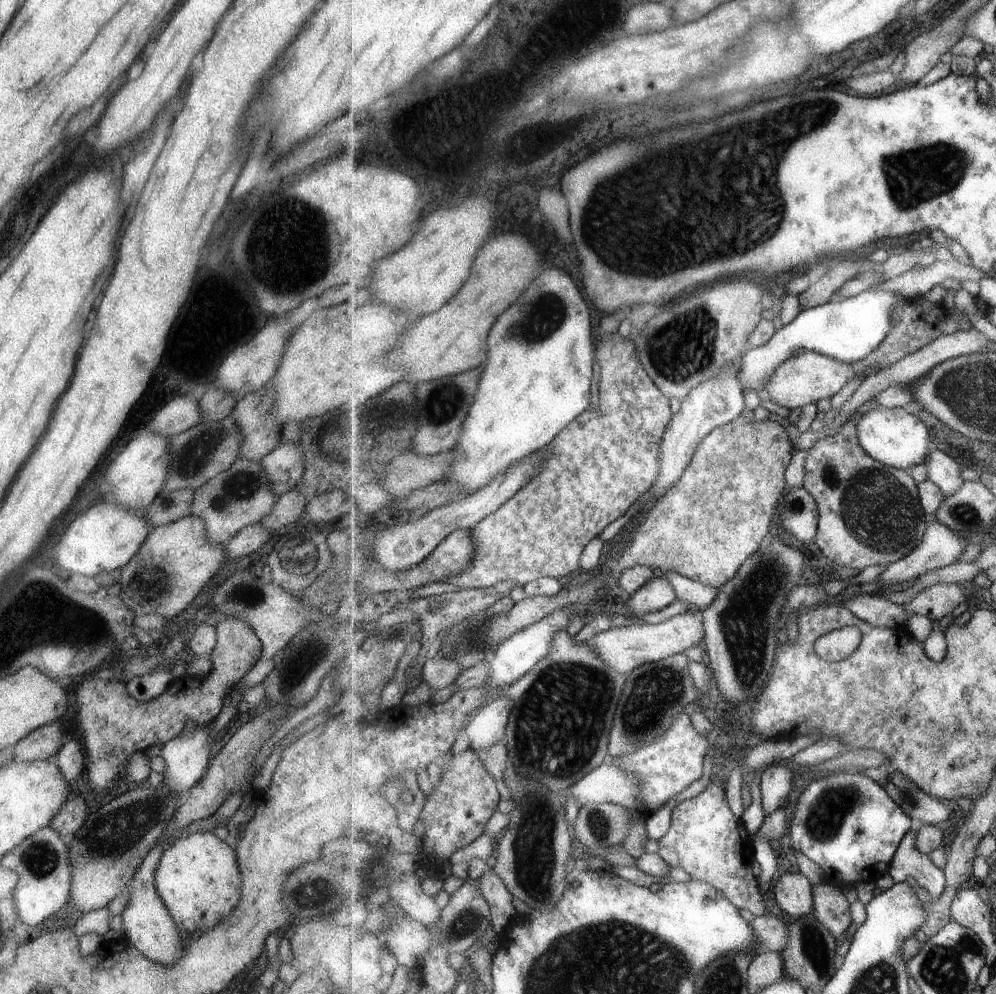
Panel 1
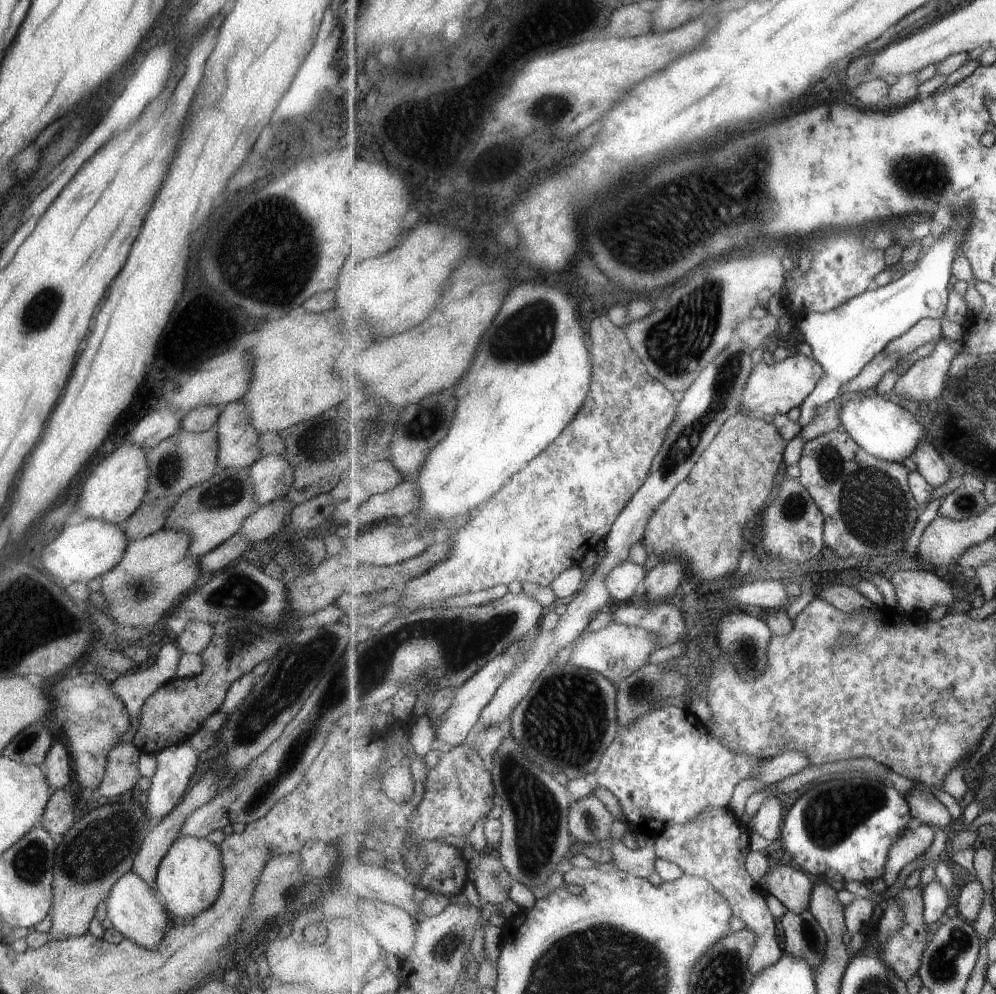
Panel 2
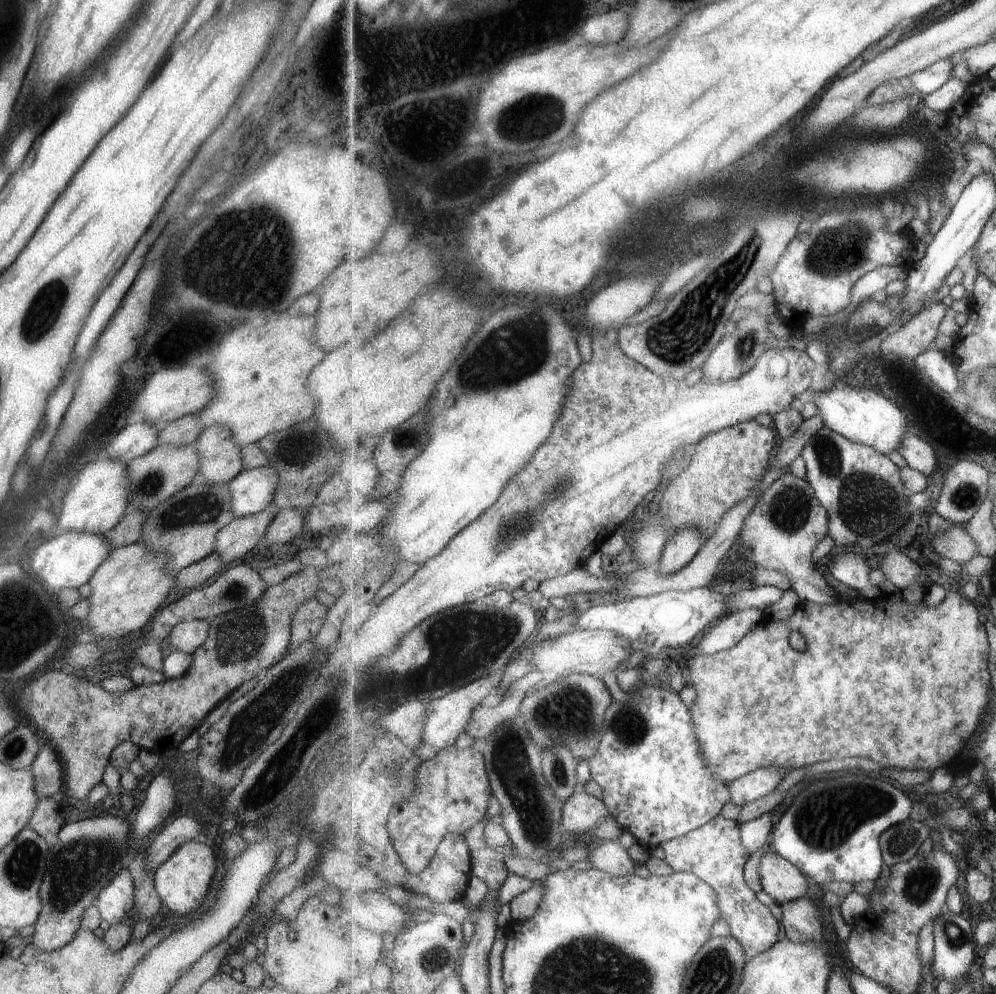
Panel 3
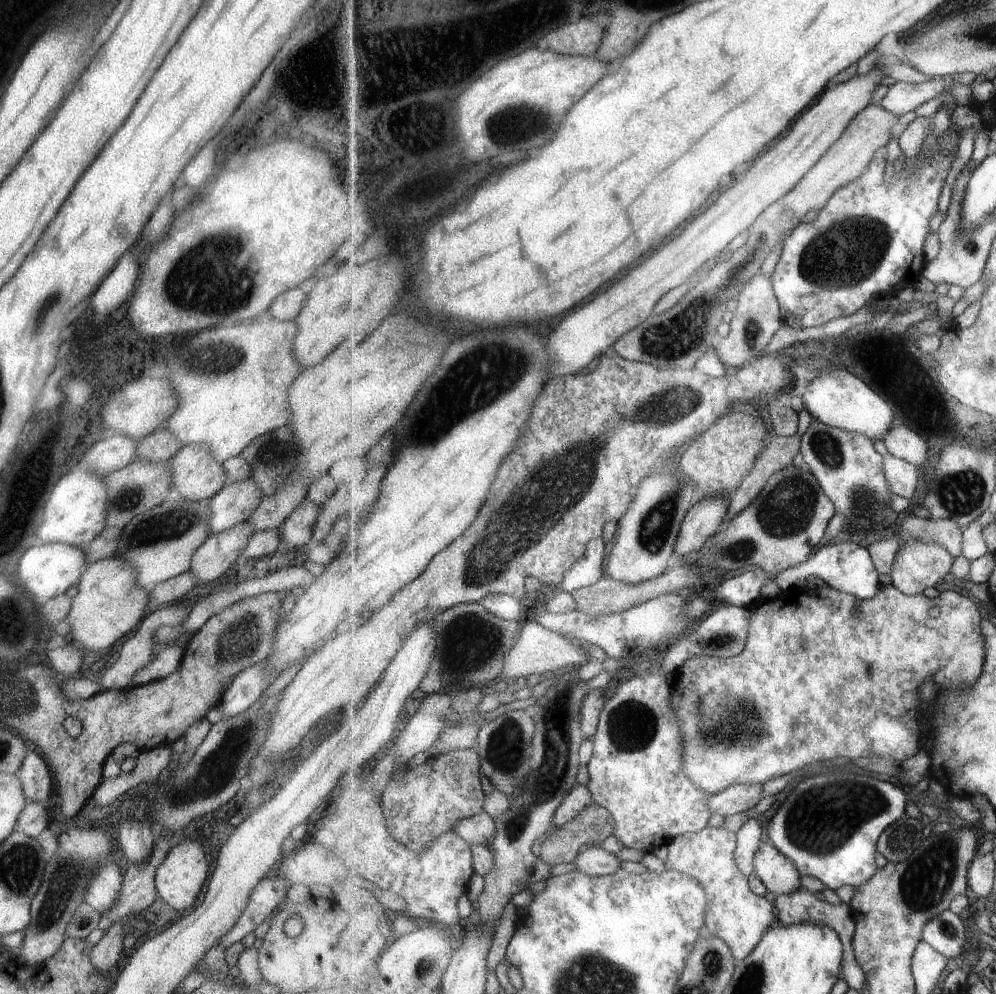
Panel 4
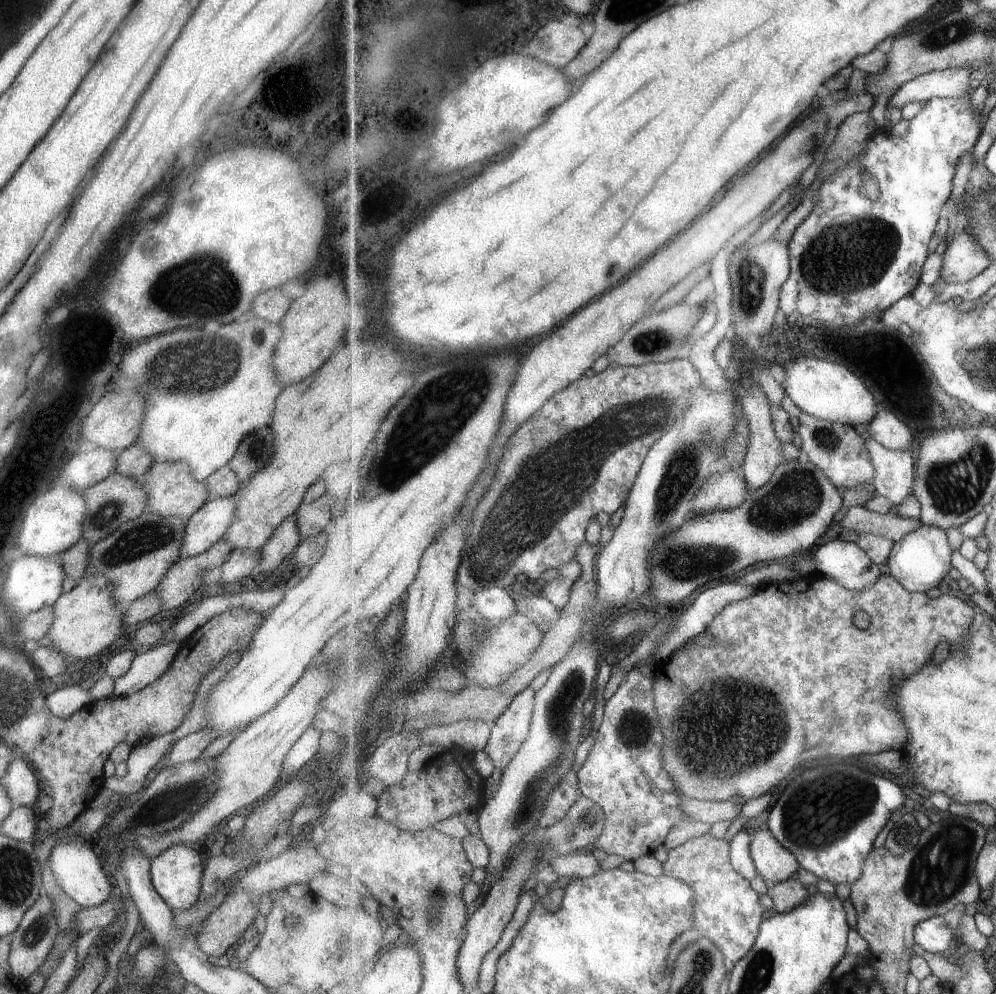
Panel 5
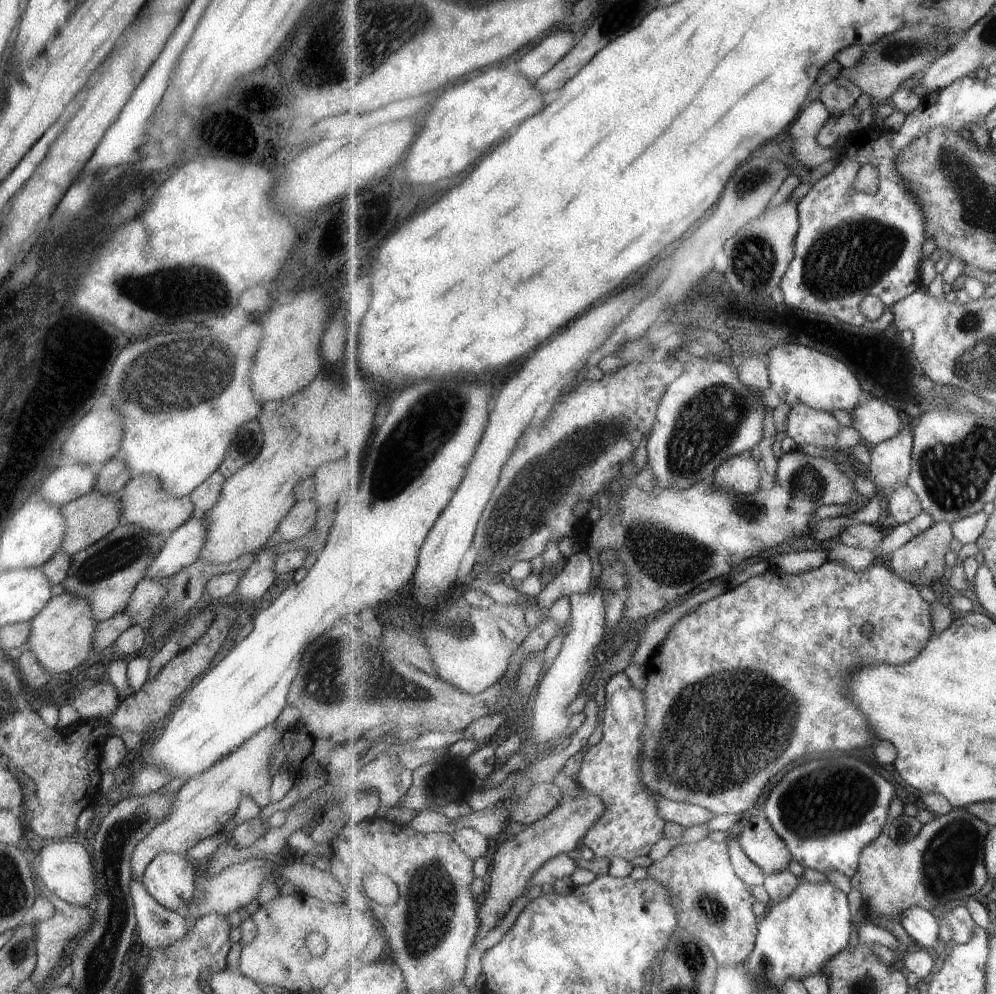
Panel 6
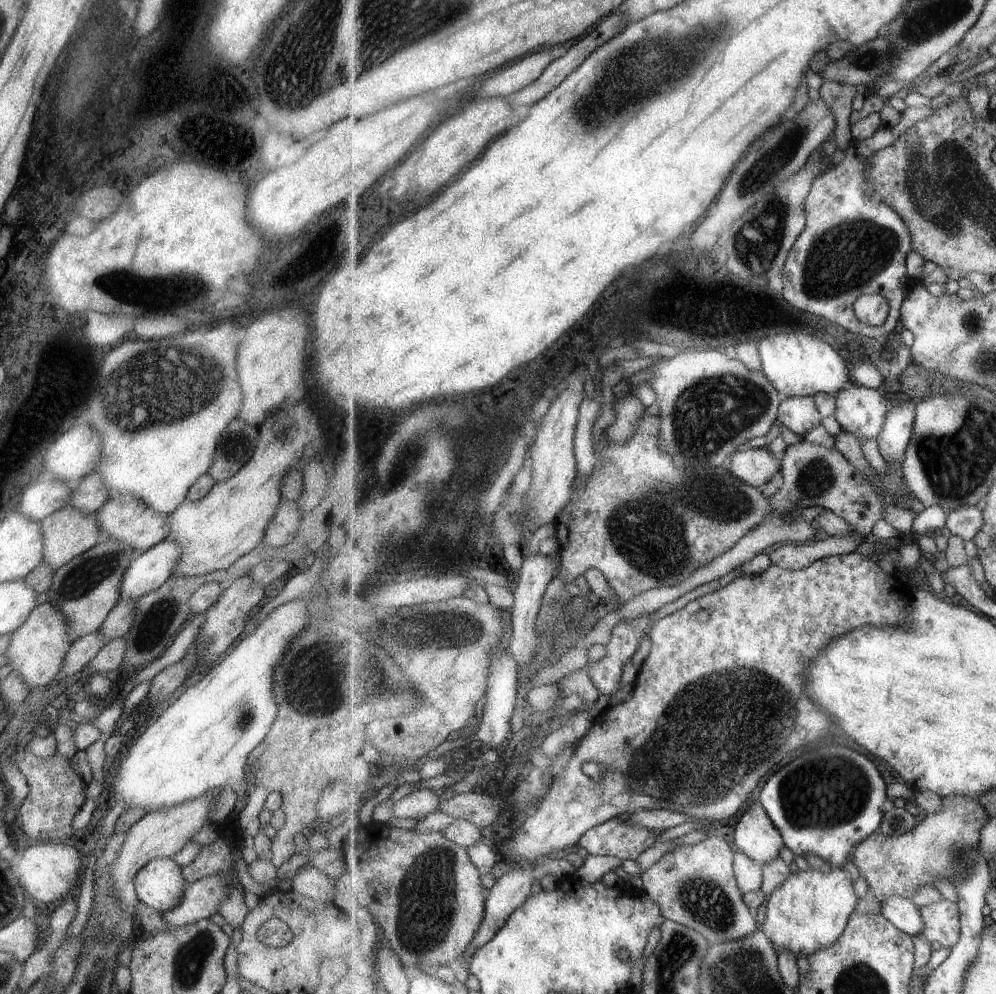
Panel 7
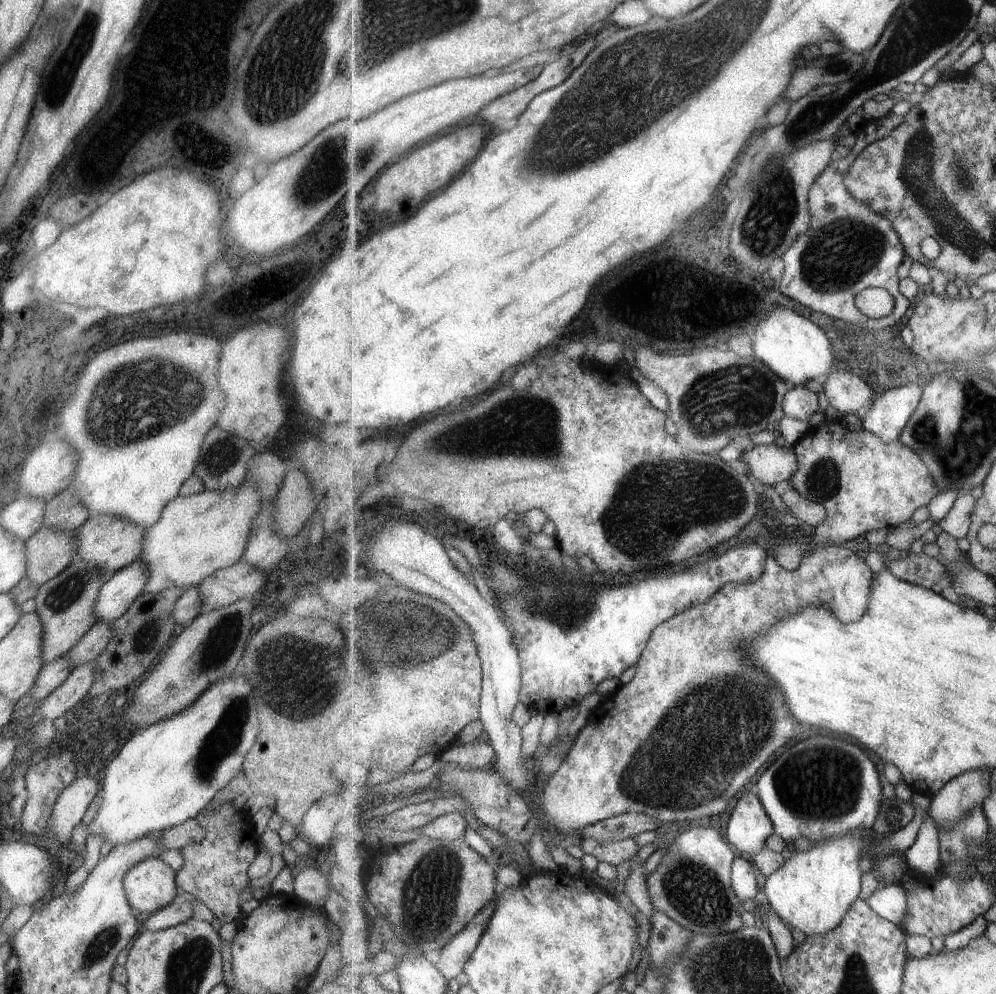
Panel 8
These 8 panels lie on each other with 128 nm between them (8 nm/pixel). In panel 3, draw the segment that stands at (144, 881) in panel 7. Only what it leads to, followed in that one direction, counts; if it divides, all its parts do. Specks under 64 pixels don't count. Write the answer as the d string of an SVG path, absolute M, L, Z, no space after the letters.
M187 841L180 844L159 866L152 876L160 901L177 914L189 915L197 910L209 890L209 882L215 872L215 856L211 848L198 841Z

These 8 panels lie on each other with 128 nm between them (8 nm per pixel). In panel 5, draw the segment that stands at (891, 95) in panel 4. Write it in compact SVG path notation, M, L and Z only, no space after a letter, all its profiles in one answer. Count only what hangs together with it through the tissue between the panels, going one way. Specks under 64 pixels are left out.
M947 68L941 71L929 72L903 84L899 92L893 96L887 108L887 122L879 129L880 137L889 133L889 112L902 111L909 102L927 104L937 97L961 96L969 90L969 75L975 68Z

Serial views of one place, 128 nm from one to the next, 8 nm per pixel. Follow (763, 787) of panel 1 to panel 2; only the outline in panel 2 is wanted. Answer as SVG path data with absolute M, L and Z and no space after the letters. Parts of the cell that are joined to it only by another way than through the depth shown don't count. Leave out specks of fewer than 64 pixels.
M777 795L767 797L753 818L755 819L755 830L759 830L765 838L769 838L769 841L780 839L784 818L783 800Z

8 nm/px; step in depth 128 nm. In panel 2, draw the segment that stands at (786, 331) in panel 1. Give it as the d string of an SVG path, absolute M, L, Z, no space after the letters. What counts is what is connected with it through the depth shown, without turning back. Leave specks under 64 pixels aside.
M970 207L955 215L953 223L936 239L933 246L927 250L927 254L919 258L917 266L896 281L882 287L869 288L833 310L824 313L810 312L796 319L793 330L788 333L788 338L783 344L793 351L798 344L794 339L799 334L803 342L811 347L812 356L820 362L826 372L818 382L817 388L799 407L797 421L804 428L817 416L817 410L823 410L828 402L839 396L845 383L859 376L893 339L905 334L920 320L926 318L940 320L943 336L951 340L966 335L964 326L952 322L945 314L950 292L951 262L955 258L955 250L961 249L965 242L971 219L974 219L974 215Z

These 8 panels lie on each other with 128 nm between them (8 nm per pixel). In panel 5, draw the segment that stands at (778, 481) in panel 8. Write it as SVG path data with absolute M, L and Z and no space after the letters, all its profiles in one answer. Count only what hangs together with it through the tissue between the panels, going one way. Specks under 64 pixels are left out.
M717 469L703 484L693 501L691 515L699 516L713 510L737 508L748 499L750 493L749 484L745 476L742 476L741 470Z

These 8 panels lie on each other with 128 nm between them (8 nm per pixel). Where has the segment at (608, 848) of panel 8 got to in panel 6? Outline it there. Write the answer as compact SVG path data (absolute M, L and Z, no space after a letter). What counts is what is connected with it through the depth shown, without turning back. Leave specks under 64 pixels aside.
M620 671L611 676L604 686L604 696L605 696L605 718L603 718L603 739L600 744L593 746L589 751L585 752L585 757L583 760L582 768L578 773L577 782L580 783L587 791L590 791L592 794L597 794L606 805L605 813L599 818L599 821L590 829L590 832L584 837L582 845L587 846L597 857L605 857L607 859L611 858L621 858L629 863L631 860L639 856L646 856L653 850L653 846L660 842L663 836L663 826L665 826L665 820L660 815L660 802L656 797L656 793L646 787L642 783L642 759L644 758L644 740L642 735L646 730L646 692L643 688L635 688L635 680L629 680L629 676L625 674L625 671Z

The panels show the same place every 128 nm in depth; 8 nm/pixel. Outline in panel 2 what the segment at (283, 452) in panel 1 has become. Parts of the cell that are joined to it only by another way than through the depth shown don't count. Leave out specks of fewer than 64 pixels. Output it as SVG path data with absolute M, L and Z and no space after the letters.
M269 453L248 467L257 502L265 504L285 497L294 483L291 463L283 454Z

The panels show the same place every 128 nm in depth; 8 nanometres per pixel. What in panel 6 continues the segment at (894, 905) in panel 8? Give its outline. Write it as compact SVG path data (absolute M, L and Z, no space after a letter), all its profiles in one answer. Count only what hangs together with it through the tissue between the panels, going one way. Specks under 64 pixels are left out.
M911 906L903 912L900 924L918 947L932 951L939 942L939 921L935 911L929 911L923 906Z

